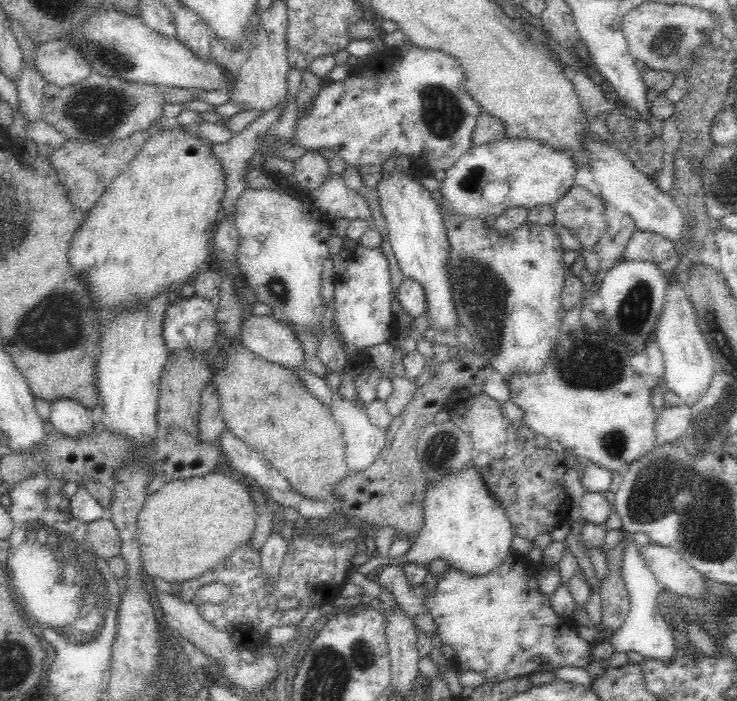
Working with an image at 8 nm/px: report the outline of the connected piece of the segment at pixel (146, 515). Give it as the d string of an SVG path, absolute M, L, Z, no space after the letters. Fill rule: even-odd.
M218 469L204 476L168 480L156 492L146 496L137 519L142 567L148 576L171 583L198 578L204 572L216 568L236 548L248 544L254 534L256 516L252 497L248 494L248 483L229 470Z

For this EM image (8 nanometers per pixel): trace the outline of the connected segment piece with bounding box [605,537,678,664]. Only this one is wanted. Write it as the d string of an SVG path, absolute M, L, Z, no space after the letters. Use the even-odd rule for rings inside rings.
M626 537L623 546L622 578L628 591L630 608L624 624L607 638L615 652L638 652L644 657L652 657L668 664L673 659L673 654L678 648L673 632L668 627L666 619L658 613L658 596L662 586L658 584L652 571L640 555L638 545L631 537Z

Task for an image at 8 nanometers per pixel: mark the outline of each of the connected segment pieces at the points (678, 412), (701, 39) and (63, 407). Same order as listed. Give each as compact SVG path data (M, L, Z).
M681 403L678 406L663 407L654 426L655 435L660 442L674 442L685 434L691 421L691 407Z
M644 1L638 8L624 14L623 29L625 38L635 60L641 60L654 70L667 70L675 74L673 86L666 91L665 97L671 104L678 104L686 96L689 84L685 68L690 54L706 50L710 35L714 32L714 18L706 9L684 4L662 4Z
M60 398L50 402L50 422L55 430L69 436L80 438L95 428L92 419L92 408L80 404L78 400Z

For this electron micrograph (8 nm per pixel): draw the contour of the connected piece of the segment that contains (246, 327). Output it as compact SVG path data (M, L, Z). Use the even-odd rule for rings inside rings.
M248 316L242 321L238 342L251 350L256 356L260 356L270 362L281 364L290 370L304 368L304 355L300 338L293 331L291 322L282 322L271 316Z

